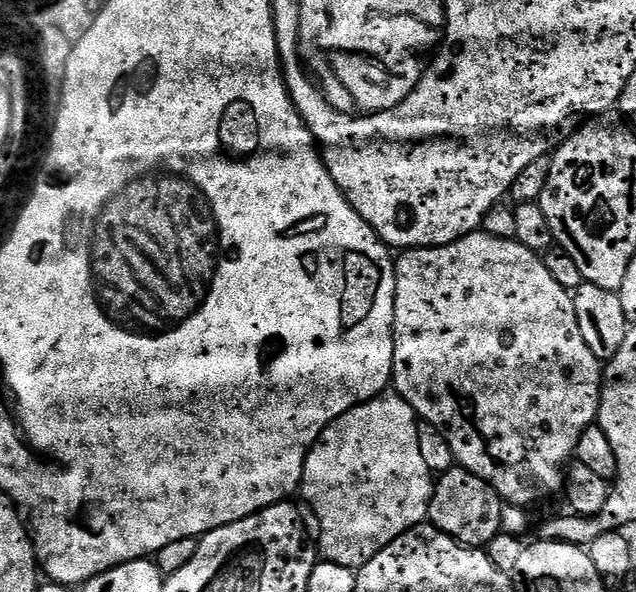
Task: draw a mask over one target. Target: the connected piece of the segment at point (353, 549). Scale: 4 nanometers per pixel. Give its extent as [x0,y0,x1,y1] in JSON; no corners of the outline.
[300,392,436,568]

